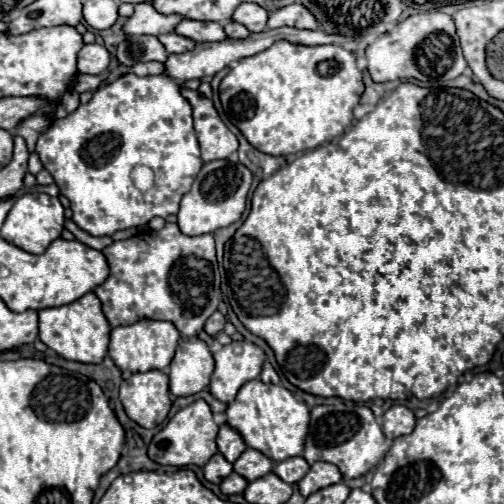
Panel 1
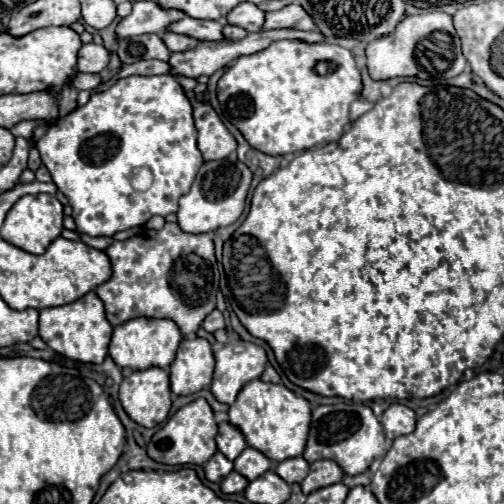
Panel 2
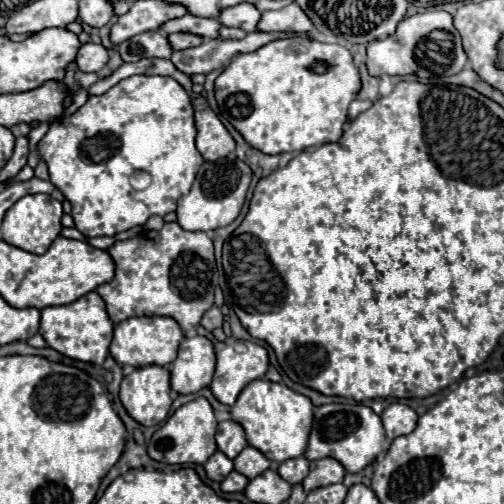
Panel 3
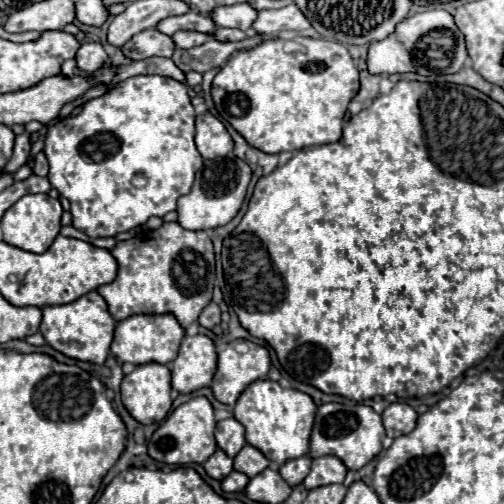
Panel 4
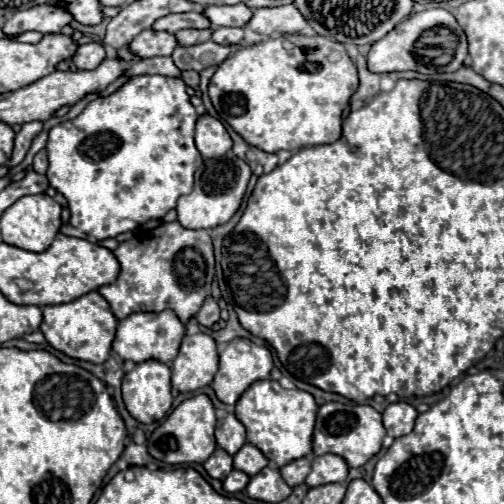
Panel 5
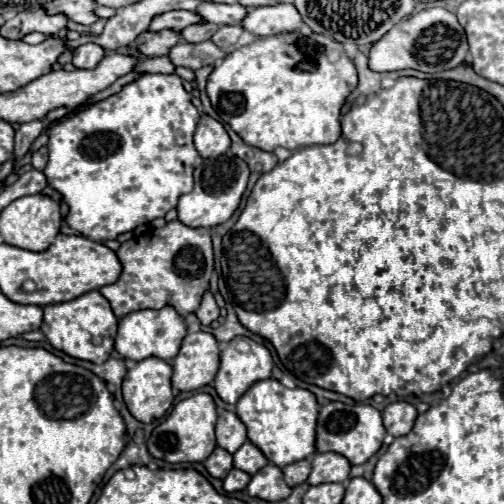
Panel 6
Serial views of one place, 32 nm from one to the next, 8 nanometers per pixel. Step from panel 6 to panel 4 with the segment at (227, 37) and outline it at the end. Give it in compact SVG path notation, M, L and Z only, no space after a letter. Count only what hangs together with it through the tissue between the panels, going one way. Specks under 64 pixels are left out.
M216 28L214 38L220 42L240 42L246 38L246 34L238 28Z

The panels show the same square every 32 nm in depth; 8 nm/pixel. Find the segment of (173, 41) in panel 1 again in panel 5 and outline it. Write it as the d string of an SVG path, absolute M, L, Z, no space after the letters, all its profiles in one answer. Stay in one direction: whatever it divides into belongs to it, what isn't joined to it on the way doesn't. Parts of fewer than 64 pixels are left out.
M208 26L204 30L200 30L200 28L186 28L186 30L180 30L176 34L176 38L178 38L178 44L182 44L182 46L194 46L194 44L210 40L214 30L216 30L214 26Z

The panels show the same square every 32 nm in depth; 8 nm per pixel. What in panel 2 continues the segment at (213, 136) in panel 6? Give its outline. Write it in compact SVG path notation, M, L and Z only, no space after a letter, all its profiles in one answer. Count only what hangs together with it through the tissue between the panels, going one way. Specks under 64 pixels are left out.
M186 92L194 106L194 120L198 130L198 150L204 160L222 160L236 150L236 140L222 124L210 104L202 104L194 98L194 92Z

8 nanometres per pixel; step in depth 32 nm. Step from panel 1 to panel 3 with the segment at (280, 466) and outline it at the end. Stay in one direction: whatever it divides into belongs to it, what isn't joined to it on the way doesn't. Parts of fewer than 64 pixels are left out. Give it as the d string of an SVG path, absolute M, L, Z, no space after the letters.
M300 456L300 458L292 458L292 460L286 460L278 466L278 474L290 484L300 484L306 476L308 476L308 470L310 470L310 462Z

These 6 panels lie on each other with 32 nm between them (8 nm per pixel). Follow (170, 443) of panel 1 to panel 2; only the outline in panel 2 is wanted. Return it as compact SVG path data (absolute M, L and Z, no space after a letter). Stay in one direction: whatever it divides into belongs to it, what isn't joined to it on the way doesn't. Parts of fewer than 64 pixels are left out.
M196 398L194 402L182 406L168 422L152 436L148 444L148 456L156 462L164 464L198 464L202 466L214 452L216 452L216 442L214 436L218 432L214 414L210 404L204 398Z

